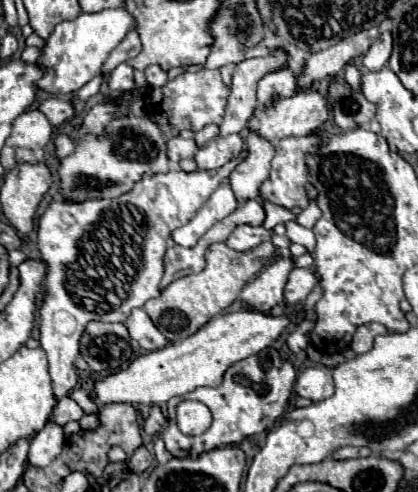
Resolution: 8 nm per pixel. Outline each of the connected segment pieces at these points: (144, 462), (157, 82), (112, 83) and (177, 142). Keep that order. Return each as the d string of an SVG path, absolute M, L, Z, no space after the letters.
M140 446L140 448L134 452L134 456L128 460L128 466L130 466L132 472L140 474L140 472L148 470L148 468L152 466L152 462L154 462L154 456L152 456L144 446Z
M150 66L146 70L146 78L154 84L154 86L162 86L162 80L166 82L166 72L160 66Z
M130 64L116 66L116 70L108 78L108 90L110 92L116 92L116 90L132 90L132 86L134 86L132 66Z
M180 136L168 138L166 140L166 148L168 148L168 160L172 164L178 164L180 160L192 158L196 154L196 142L194 140L184 140Z

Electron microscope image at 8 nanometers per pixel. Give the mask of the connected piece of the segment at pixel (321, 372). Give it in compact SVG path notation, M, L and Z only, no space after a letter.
M312 366L306 368L298 380L294 390L302 396L308 398L312 402L324 400L328 396L334 394L334 380L332 380L332 370L326 366Z

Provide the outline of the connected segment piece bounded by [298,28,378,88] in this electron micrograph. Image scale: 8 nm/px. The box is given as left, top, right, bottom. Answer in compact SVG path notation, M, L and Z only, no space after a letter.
M378 28L362 30L350 38L344 38L342 42L338 42L336 46L332 46L328 50L310 54L310 58L306 60L306 64L298 76L298 88L306 88L306 86L312 86L314 82L338 76L338 72L348 62L362 56L376 38L378 38Z

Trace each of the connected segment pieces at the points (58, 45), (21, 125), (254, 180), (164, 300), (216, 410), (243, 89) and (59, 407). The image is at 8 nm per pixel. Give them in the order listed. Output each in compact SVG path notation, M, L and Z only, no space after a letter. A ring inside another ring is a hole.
M114 8L114 10L102 10L96 14L80 14L72 22L60 22L54 32L44 40L42 54L38 58L38 66L44 70L44 76L36 82L36 88L50 92L50 94L72 94L80 90L86 82L90 82L94 76L100 74L100 66L108 58L108 54L122 42L126 32L132 28L132 16L124 8Z
M40 110L22 112L14 124L12 132L6 138L6 146L10 148L28 148L32 152L42 152L42 148L50 142L52 126Z
M248 130L244 134L248 156L230 174L230 186L240 204L248 200L258 200L260 186L270 174L270 162L274 158L274 144Z
M264 242L250 252L230 250L226 244L212 244L206 252L206 268L202 272L174 280L170 286L162 290L160 298L148 300L144 304L144 310L148 310L148 316L152 318L154 326L170 342L184 340L198 332L212 316L226 310L240 296L242 288L264 268L264 258L272 258L272 254L272 242Z
M266 348L260 354L248 356L246 360L232 364L226 370L224 382L218 388L196 388L194 392L172 398L168 402L168 428L162 434L168 452L176 458L198 458L200 454L208 450L214 450L226 444L240 444L246 436L272 428L276 418L282 416L288 404L294 380L296 380L296 372L292 364L284 360L278 350ZM182 400L198 400L210 408L214 420L212 420L212 426L204 432L204 436L186 436L180 432L174 410L176 410L176 404Z
M278 48L268 58L252 58L234 66L228 106L220 124L220 136L242 132L248 126L248 120L260 106L257 98L258 80L264 74L278 70L282 64L286 64L286 52Z
M64 396L64 398L58 400L58 404L56 404L50 420L52 420L54 424L58 424L58 426L66 426L70 420L80 420L82 416L84 416L82 408L80 408L72 398Z

